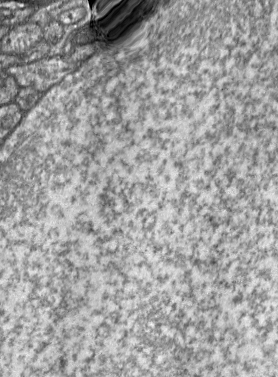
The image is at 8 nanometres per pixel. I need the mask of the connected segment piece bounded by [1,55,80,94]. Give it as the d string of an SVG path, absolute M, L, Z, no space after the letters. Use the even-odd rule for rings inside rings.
M62 56L44 57L40 60L27 64L15 64L7 68L4 72L4 78L7 75L13 76L20 87L32 87L43 94L49 88L59 83L68 74L74 72L80 63L68 62Z

